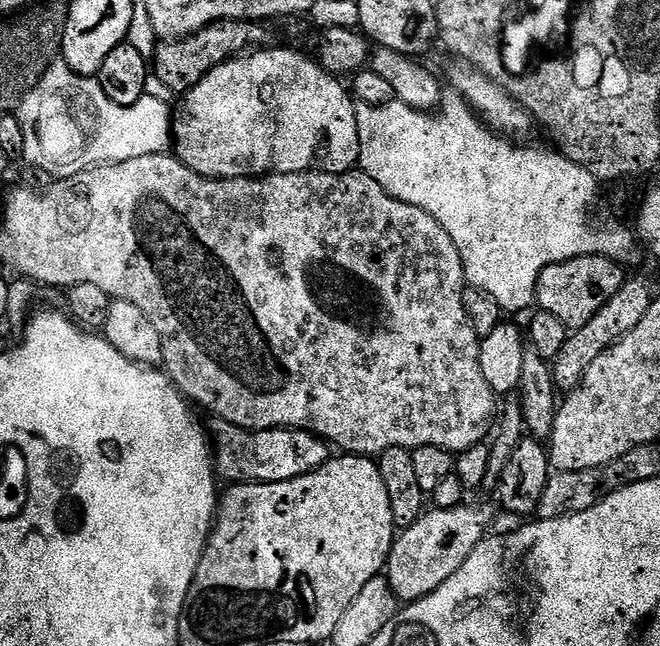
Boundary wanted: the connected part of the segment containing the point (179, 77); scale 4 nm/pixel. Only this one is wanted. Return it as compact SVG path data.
M225 20L209 24L207 28L193 32L182 40L161 43L161 48L156 52L156 64L154 60L154 75L176 94L183 94L196 85L210 69L217 68L219 64L245 50L267 45L268 36L260 28L263 27L259 23L249 23L247 20Z

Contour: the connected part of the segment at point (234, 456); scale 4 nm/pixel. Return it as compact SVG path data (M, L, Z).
M219 418L209 421L206 432L214 449L214 472L221 481L228 480L232 484L286 482L322 467L330 458L329 445L310 432L291 428L249 432Z

